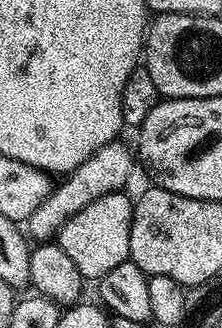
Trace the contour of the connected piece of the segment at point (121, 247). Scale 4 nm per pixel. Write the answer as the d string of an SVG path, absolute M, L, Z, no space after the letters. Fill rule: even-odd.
M114 191L97 197L97 201L89 201L89 205L81 209L81 213L73 213L73 217L69 217L65 225L61 225L57 236L58 245L65 249L65 254L73 260L73 265L81 269L84 280L98 281L105 273L109 273L109 269L130 260L132 206L132 196L127 196L123 191Z

